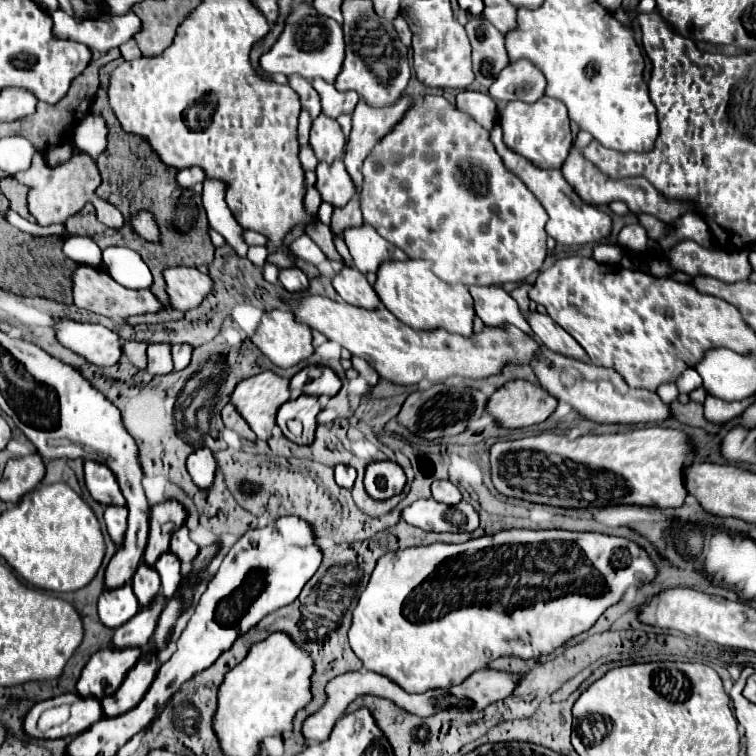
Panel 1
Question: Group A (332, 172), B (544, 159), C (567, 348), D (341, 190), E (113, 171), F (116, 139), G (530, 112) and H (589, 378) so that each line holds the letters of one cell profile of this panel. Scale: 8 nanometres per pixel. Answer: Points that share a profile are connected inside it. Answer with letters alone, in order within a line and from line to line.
A D
B G
C
E F
H

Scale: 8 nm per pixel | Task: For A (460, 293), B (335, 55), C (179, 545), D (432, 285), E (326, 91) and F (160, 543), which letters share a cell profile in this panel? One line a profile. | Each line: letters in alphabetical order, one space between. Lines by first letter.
A D
B
C
E
F

